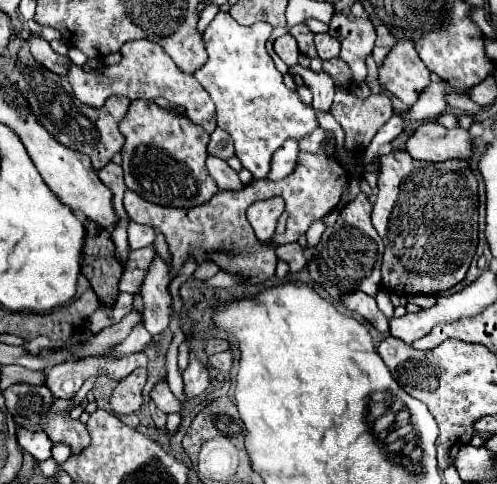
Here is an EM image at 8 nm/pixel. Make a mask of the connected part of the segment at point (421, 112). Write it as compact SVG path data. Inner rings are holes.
M431 82L431 86L419 96L419 100L413 104L411 112L407 114L401 114L403 120L415 120L415 122L425 122L425 120L431 120L431 118L437 118L441 116L445 110L447 110L447 102L445 102L445 92L451 90L455 92L449 82Z

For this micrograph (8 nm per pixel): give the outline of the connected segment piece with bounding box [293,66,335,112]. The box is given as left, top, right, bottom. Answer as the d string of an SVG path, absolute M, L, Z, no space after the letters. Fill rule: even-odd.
M295 66L293 68L295 74L299 74L305 82L305 86L313 92L313 108L327 112L333 104L333 94L335 94L335 82L327 72L313 72L311 68L303 68L303 66Z

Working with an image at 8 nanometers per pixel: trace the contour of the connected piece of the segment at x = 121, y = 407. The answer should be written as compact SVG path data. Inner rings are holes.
M137 368L127 378L123 378L111 396L111 408L115 412L125 412L125 414L139 410L143 406L143 396L141 396L143 380L147 380L145 368Z

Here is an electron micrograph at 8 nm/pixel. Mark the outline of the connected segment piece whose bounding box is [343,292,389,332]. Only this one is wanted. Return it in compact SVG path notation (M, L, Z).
M353 292L343 296L343 306L347 310L353 310L357 314L361 314L367 322L371 322L375 326L377 332L387 332L389 330L389 320L383 316L383 312L377 308L375 298L363 294L363 292Z

